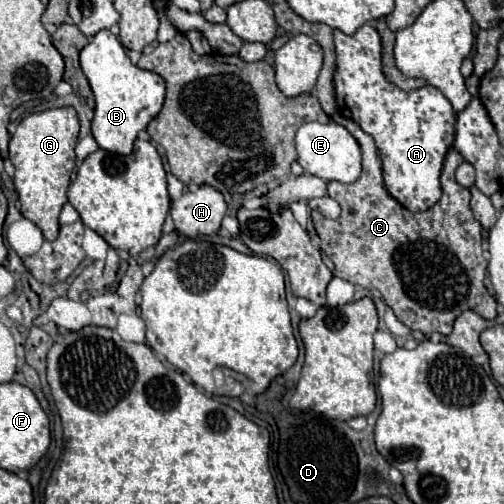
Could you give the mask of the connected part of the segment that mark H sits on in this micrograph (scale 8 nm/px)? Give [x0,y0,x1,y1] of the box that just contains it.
[170,184,228,238]

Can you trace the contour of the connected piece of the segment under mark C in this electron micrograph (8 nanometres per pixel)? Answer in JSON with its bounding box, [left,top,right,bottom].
[312,114,496,336]

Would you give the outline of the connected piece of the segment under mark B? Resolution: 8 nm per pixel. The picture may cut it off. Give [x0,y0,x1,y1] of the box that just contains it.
[80,30,164,154]

